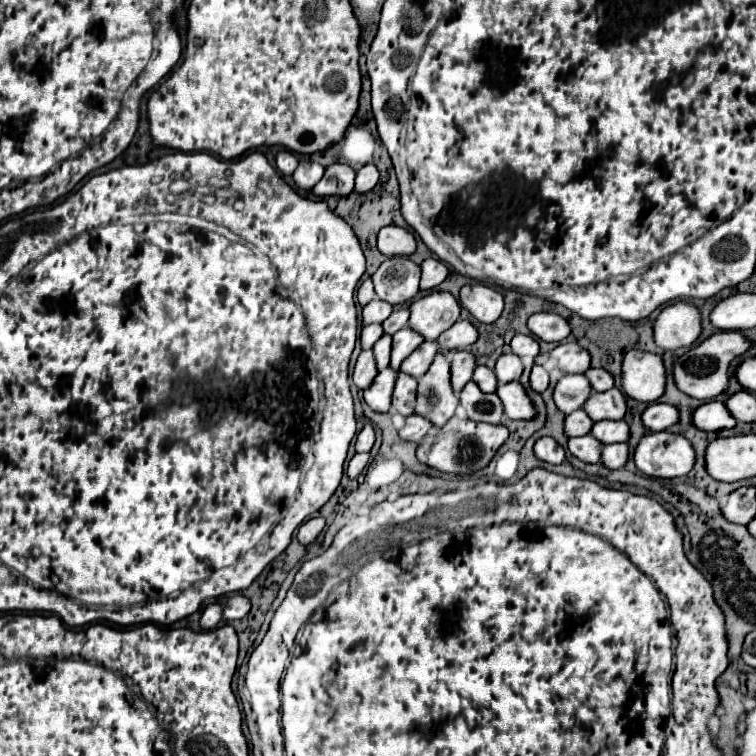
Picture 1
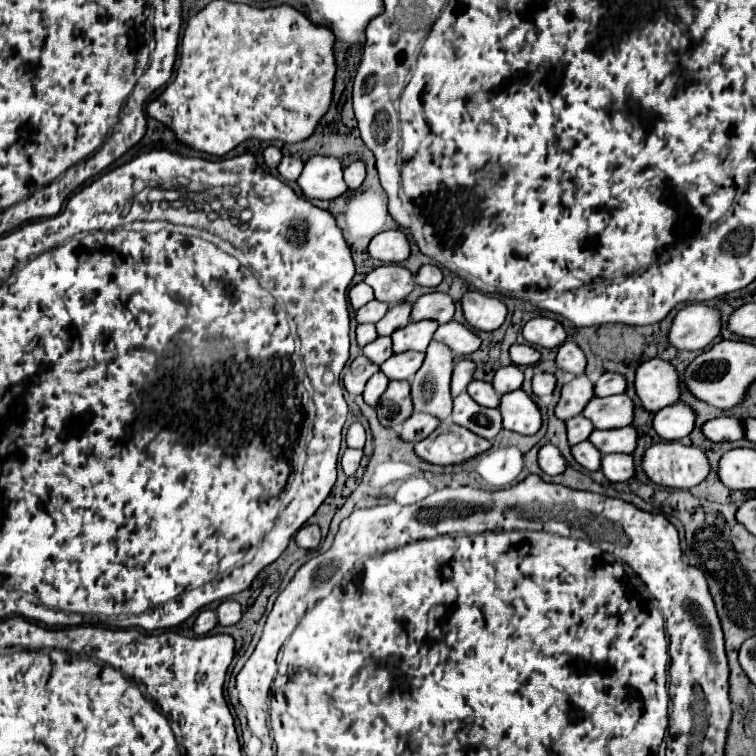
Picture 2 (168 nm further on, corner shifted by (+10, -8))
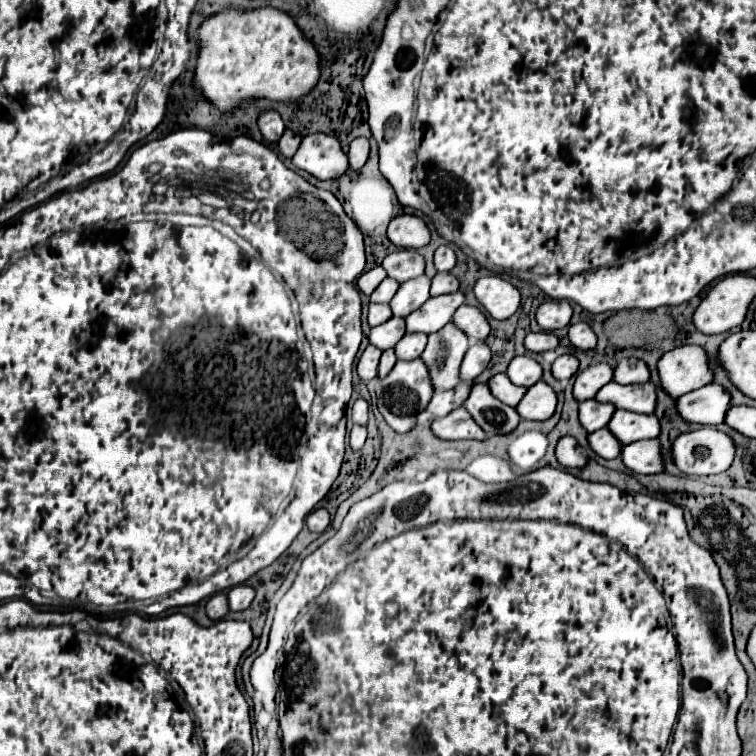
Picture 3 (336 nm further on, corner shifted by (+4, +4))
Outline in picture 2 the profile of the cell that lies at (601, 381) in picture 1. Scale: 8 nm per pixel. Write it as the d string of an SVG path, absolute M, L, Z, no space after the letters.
M604 372L596 382L596 396L612 396L626 392L626 378L616 372Z

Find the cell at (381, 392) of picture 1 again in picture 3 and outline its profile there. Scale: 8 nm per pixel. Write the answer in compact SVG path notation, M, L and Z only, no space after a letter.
M384 350L382 358L380 358L380 366L378 366L378 378L386 378L388 372L394 368L394 364L396 364L394 350Z

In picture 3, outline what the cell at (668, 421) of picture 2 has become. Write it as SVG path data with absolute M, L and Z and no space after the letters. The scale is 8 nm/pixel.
M718 384L692 390L676 400L676 410L682 420L692 424L722 424L730 408L728 392Z

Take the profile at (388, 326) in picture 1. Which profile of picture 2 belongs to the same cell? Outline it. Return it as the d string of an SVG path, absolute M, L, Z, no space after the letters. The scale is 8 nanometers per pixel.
M400 302L396 306L392 306L386 316L376 324L378 336L390 336L392 332L408 326L410 322L410 312L412 312L412 304L408 302Z

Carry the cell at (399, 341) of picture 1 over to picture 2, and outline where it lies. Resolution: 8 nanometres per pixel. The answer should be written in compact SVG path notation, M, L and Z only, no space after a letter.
M420 320L420 322L410 322L406 328L400 328L392 334L394 342L394 352L408 352L408 350L418 350L424 352L438 328L438 322L434 320Z

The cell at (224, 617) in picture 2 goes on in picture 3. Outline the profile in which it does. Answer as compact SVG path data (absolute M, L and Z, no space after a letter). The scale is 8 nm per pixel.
M240 584L240 586L234 586L230 588L228 592L228 606L232 612L236 610L246 610L250 606L250 602L254 600L254 590L246 584Z

